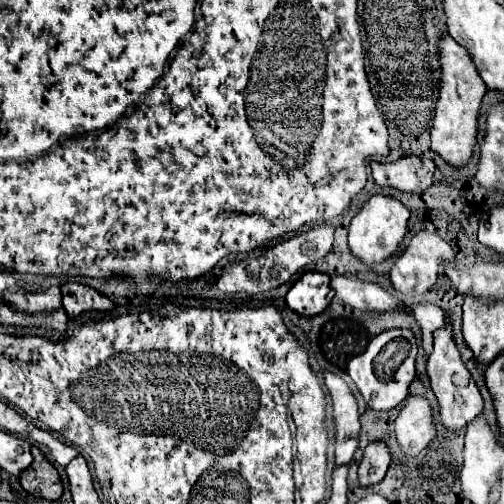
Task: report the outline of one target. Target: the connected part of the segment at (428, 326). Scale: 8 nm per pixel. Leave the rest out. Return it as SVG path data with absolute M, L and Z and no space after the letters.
M414 305L412 313L422 329L422 345L426 349L426 355L430 355L432 353L432 333L446 325L444 311L436 305Z

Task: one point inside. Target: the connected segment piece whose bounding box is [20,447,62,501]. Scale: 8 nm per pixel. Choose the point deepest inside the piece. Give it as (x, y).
(41, 477)

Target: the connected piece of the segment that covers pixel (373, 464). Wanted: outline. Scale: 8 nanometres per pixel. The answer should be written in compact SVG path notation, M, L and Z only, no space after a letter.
M370 443L364 449L364 457L358 467L358 479L362 487L376 485L384 479L386 469L390 465L390 453L384 443Z

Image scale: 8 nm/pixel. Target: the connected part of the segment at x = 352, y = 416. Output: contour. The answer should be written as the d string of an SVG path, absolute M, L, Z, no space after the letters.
M324 373L326 389L332 397L336 425L336 465L348 465L358 447L358 405L348 385L334 373Z

